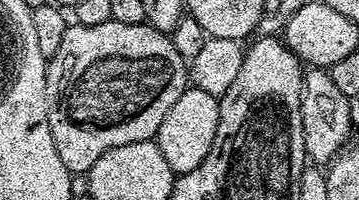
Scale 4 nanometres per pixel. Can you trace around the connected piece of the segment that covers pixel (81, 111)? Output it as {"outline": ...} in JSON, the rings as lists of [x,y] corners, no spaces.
{"outline":[[[109,21],[92,26],[68,25],[57,52],[47,63],[47,119],[61,164],[73,176],[85,176],[113,148],[134,142],[150,142],[165,120],[165,112],[177,104],[177,96],[189,85],[188,63],[173,48],[170,37],[152,26]]]}

